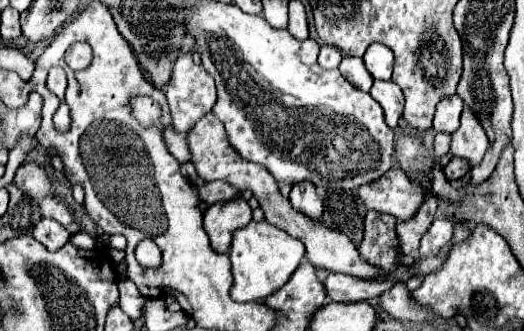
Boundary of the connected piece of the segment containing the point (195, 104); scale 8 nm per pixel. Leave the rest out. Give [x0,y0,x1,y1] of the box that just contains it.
[167,53,217,133]

